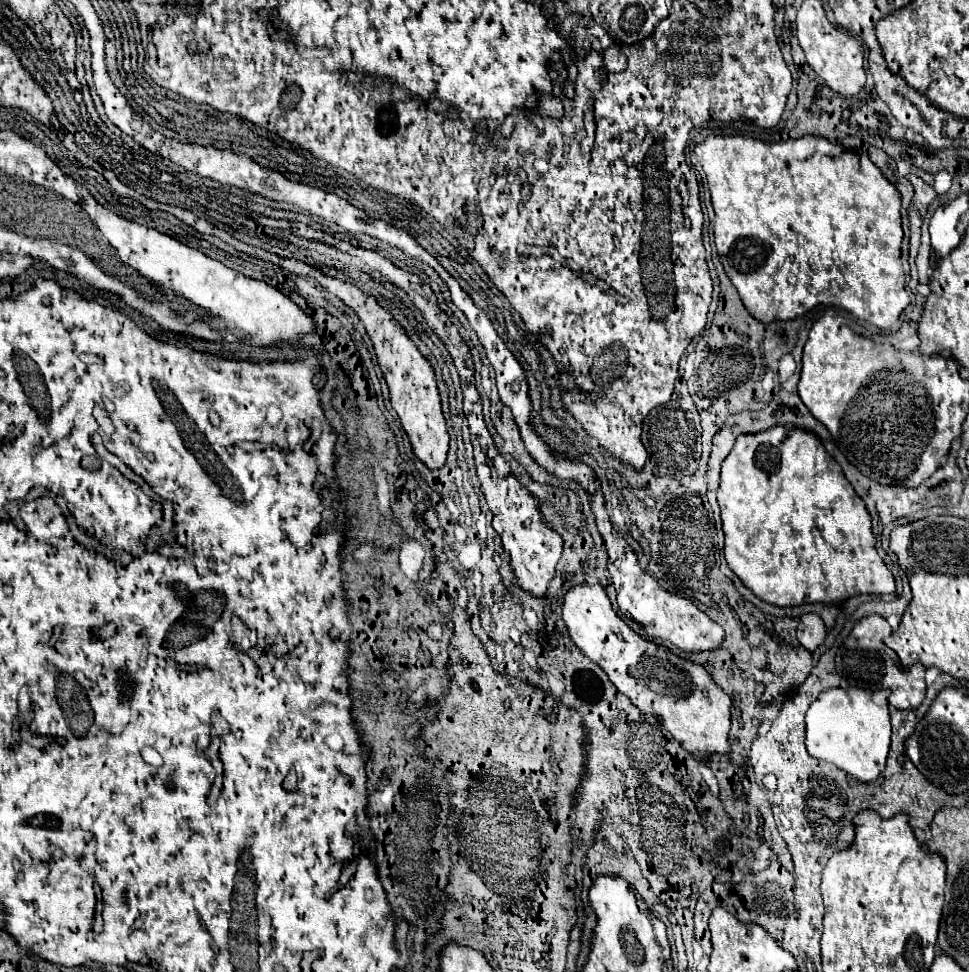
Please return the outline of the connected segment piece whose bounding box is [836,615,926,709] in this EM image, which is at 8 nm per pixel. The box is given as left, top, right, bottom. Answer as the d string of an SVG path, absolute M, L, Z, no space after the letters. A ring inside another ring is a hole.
M880 615L862 617L836 651L836 673L852 687L862 687L862 689L888 687L892 691L890 693L890 705L892 707L916 709L924 701L924 693L926 693L924 667L912 665L910 669L902 669L896 661L896 655L882 641L890 633L892 633L892 629L884 617L880 617Z

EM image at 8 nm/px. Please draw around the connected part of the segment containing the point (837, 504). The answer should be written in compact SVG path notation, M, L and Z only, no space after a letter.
M776 425L754 435L740 435L720 469L718 505L726 563L742 583L766 603L778 607L802 603L840 605L852 595L896 591L894 575L874 549L870 515L864 509L864 501L856 497L840 465L826 453L820 439L808 431Z

